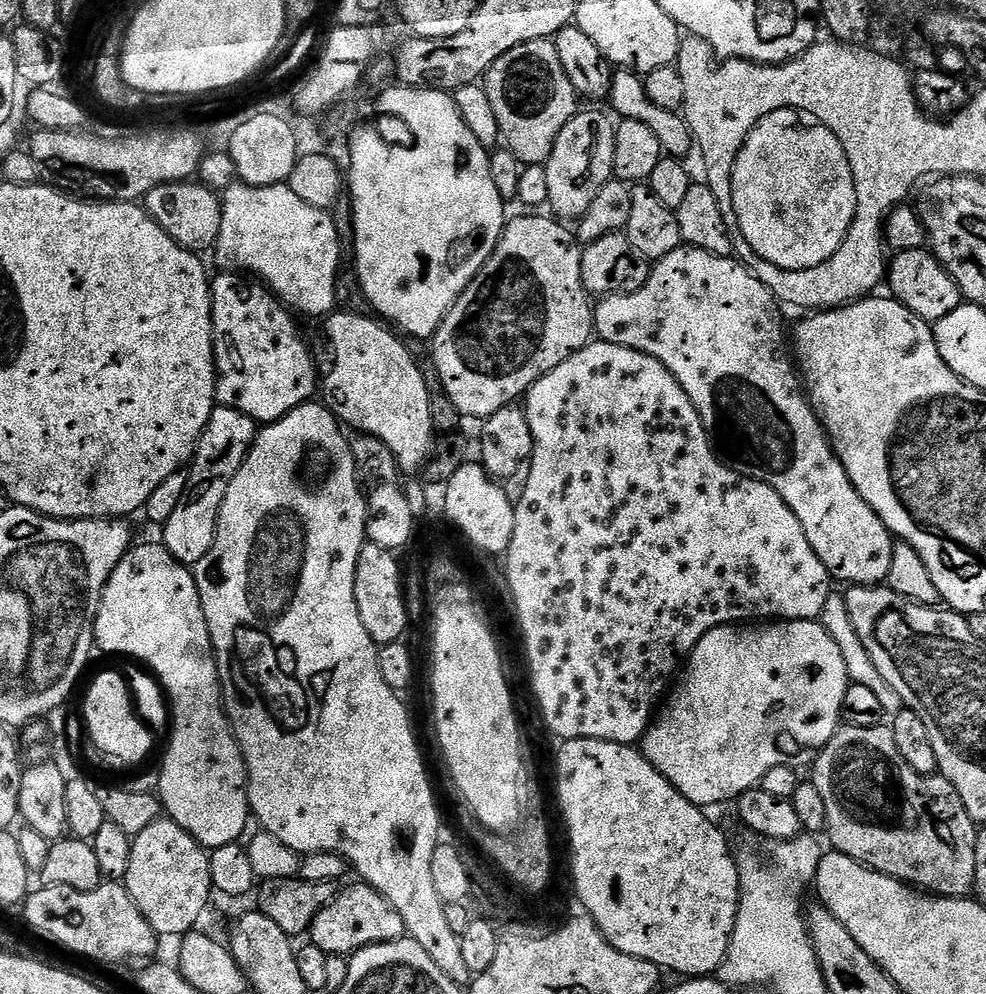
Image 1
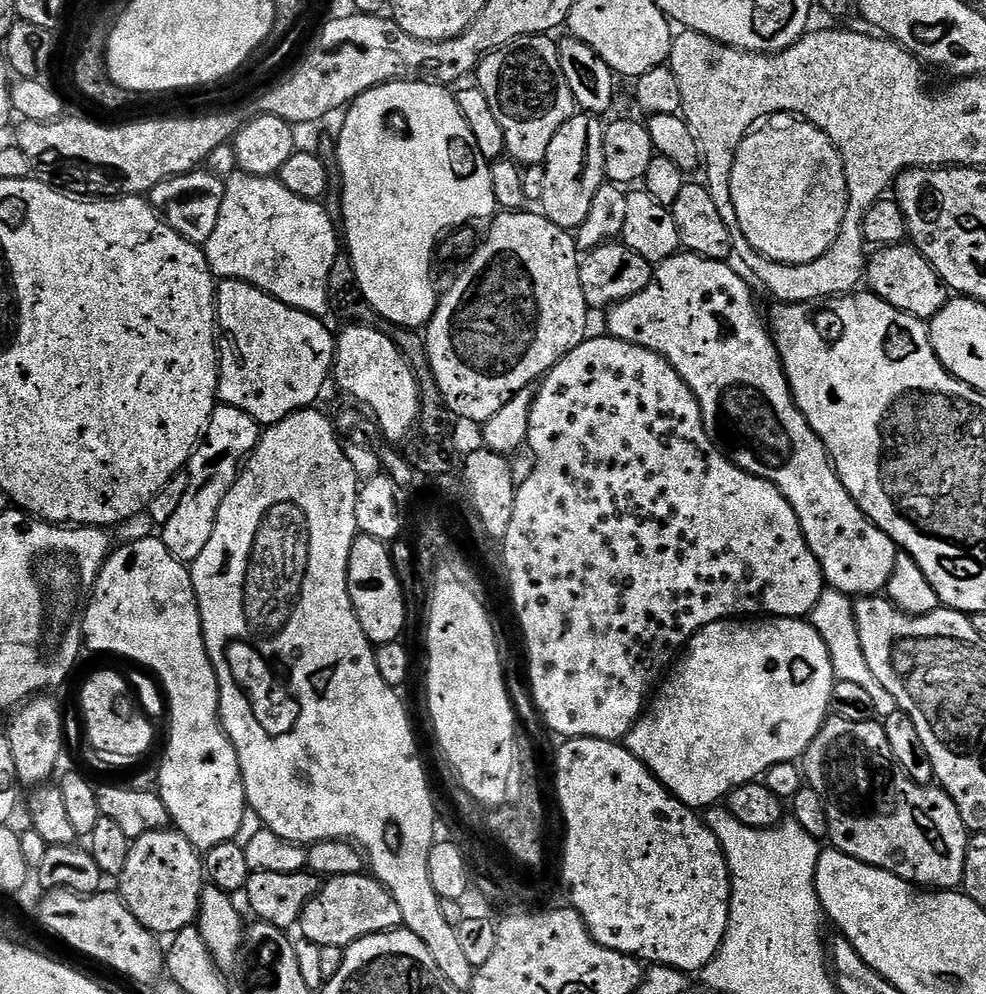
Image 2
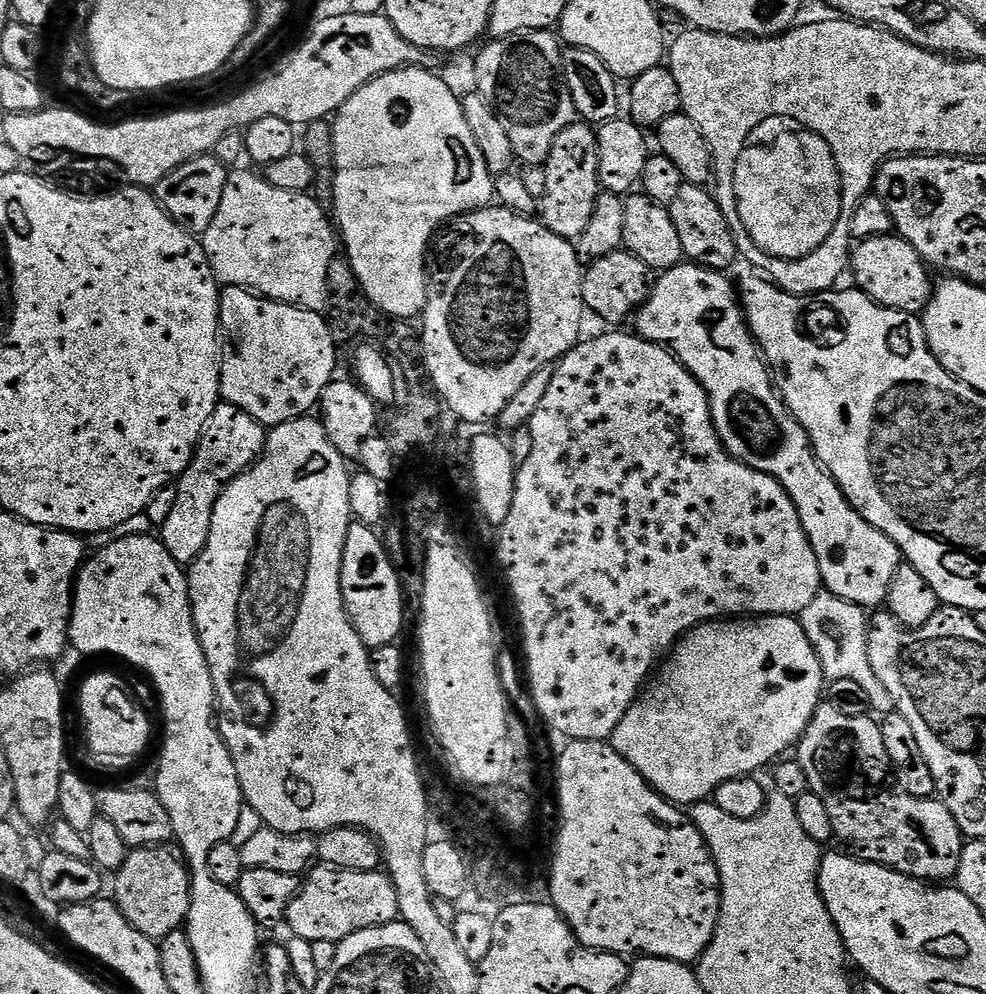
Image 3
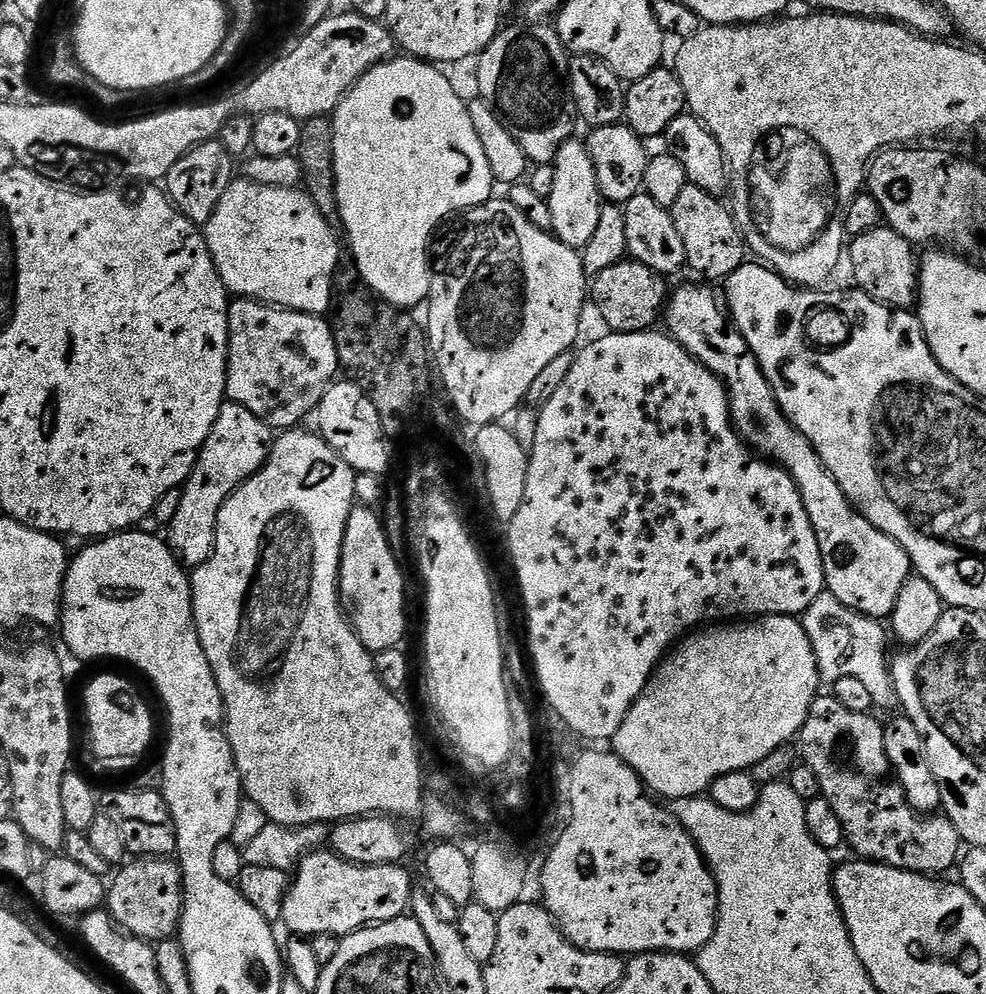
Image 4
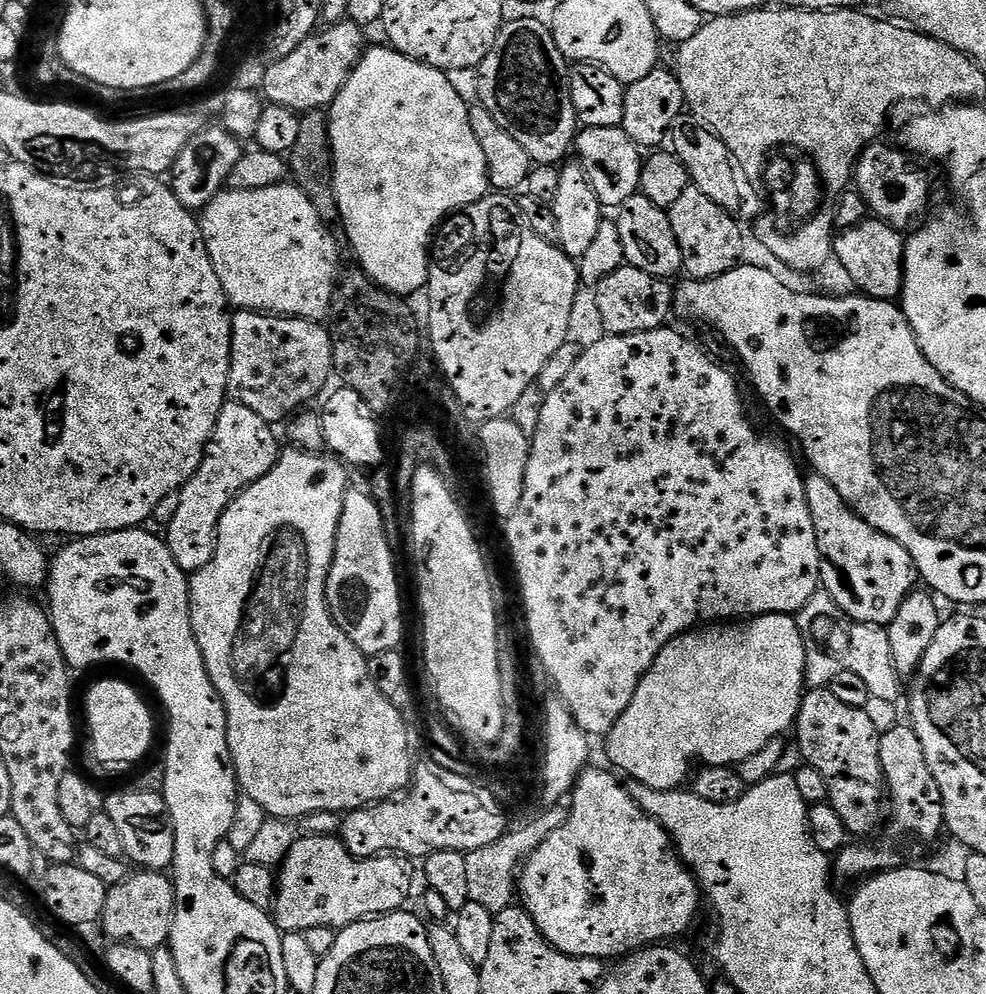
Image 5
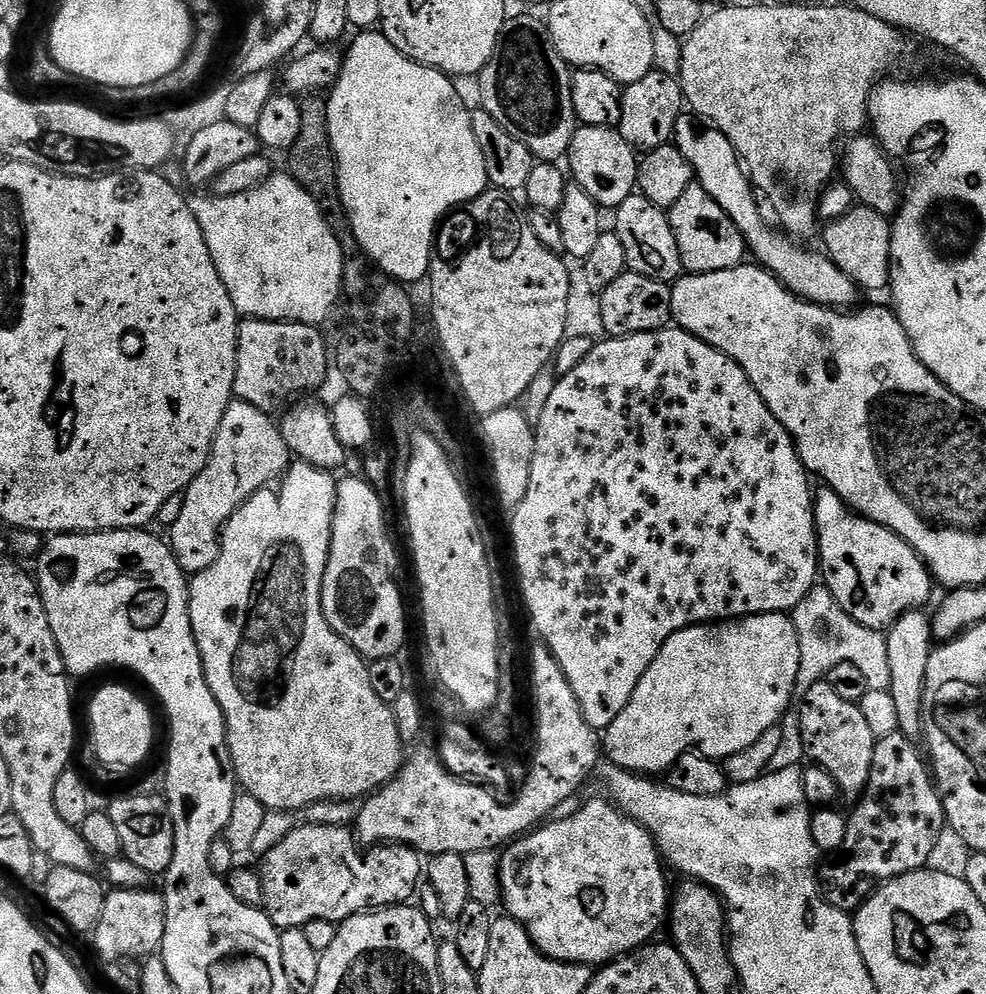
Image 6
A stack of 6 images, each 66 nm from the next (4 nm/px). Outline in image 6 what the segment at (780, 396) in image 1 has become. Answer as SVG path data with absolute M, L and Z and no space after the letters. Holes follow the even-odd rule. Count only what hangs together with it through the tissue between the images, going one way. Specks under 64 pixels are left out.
M824 486L821 489L821 492L819 489L814 496L820 572L823 587L828 588L830 594L834 594L838 606L842 606L842 610L846 610L850 618L862 622L862 626L877 630L891 628L899 616L924 606L932 596L934 577L921 556L897 532L891 532L889 528L853 512L831 488Z

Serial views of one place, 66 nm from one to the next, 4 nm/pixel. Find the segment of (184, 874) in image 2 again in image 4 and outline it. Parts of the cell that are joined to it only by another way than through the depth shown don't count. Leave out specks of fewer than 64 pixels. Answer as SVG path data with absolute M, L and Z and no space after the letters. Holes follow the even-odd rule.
M136 858L125 863L106 888L106 911L129 936L159 942L177 935L184 909L180 865L172 858Z

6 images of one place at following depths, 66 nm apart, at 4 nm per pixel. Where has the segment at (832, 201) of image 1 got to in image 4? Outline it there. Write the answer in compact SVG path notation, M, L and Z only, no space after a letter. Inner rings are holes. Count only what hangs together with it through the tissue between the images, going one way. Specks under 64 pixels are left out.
M800 142L769 164L757 163L748 173L750 207L756 215L755 231L775 248L797 252L810 246L833 219L834 185L832 164L817 144Z

